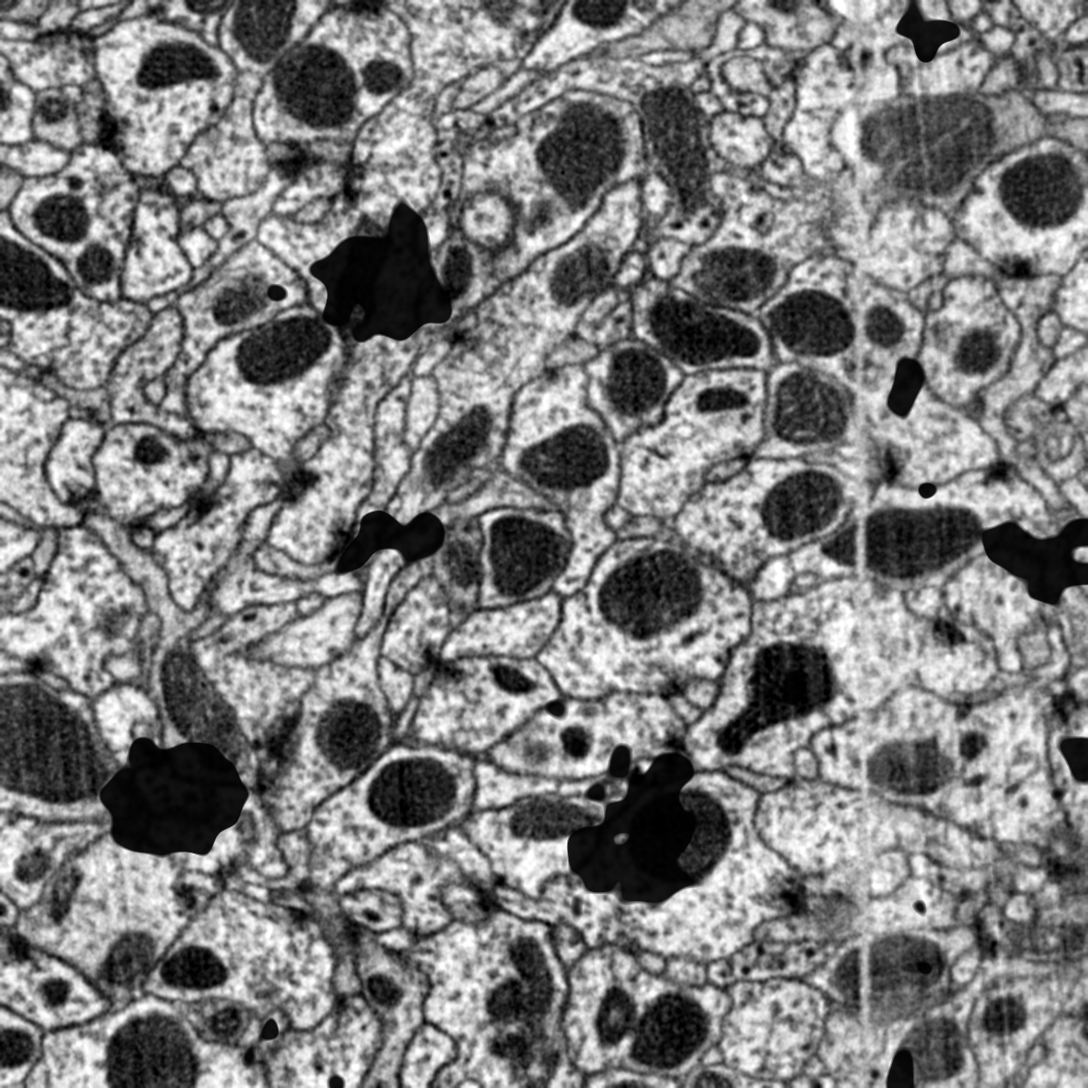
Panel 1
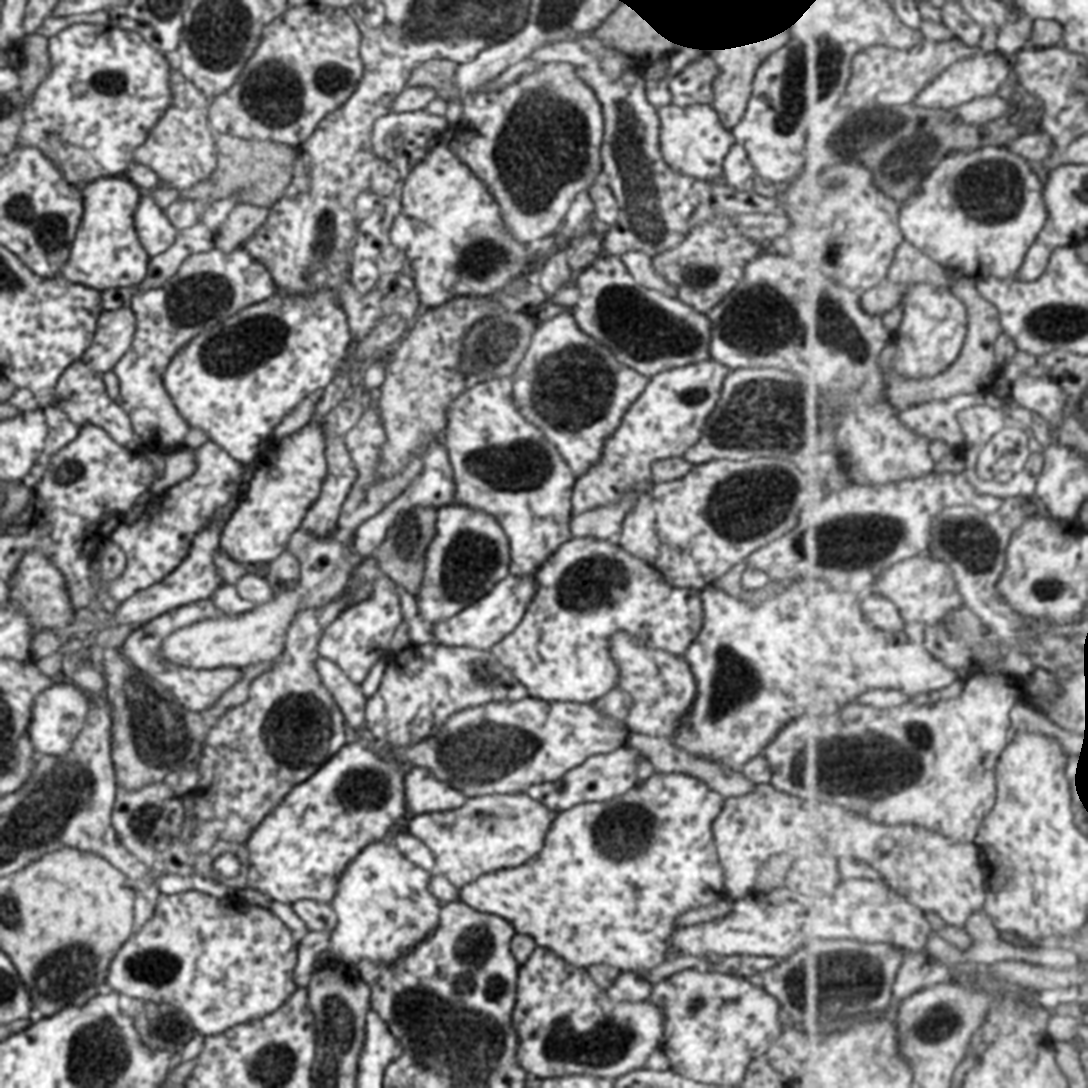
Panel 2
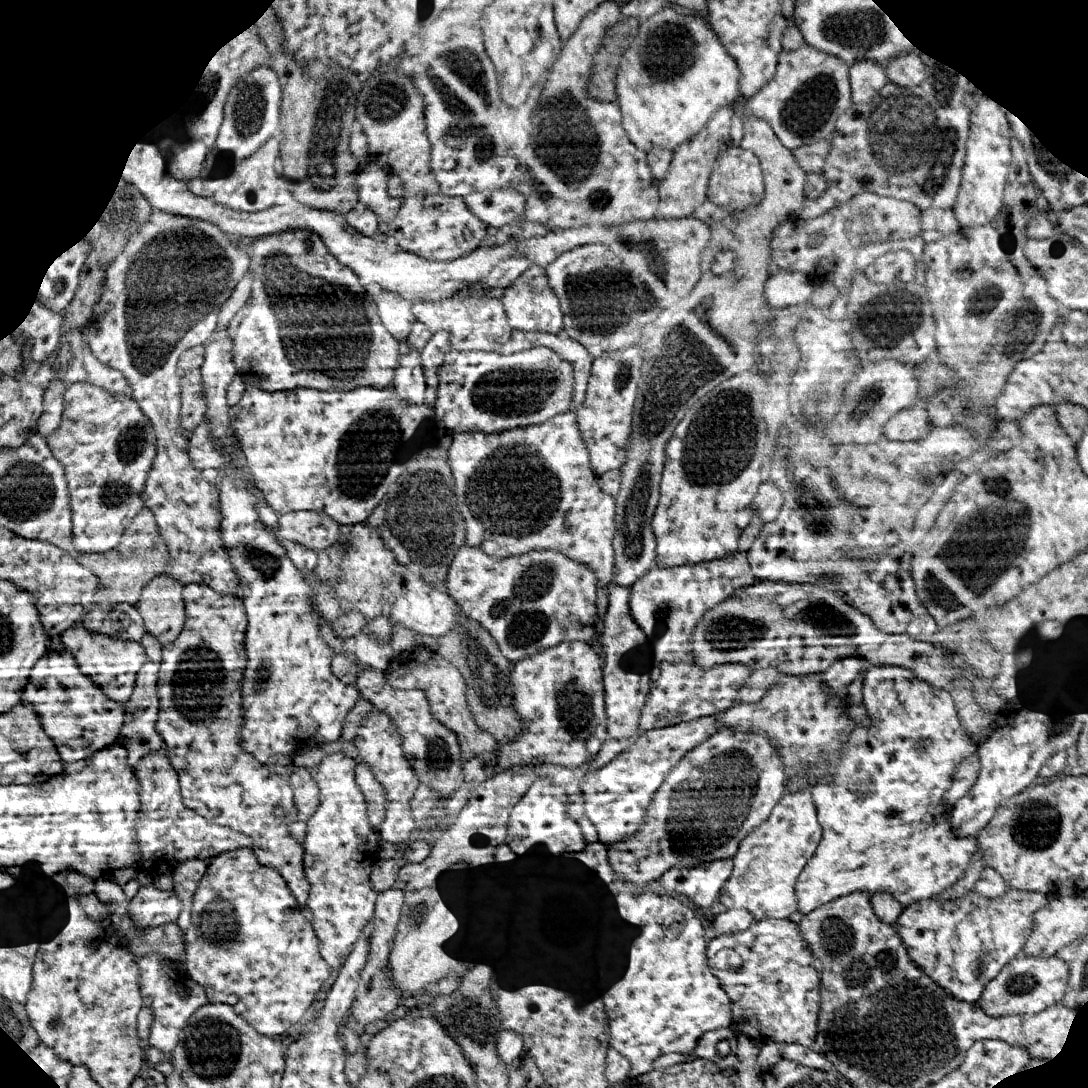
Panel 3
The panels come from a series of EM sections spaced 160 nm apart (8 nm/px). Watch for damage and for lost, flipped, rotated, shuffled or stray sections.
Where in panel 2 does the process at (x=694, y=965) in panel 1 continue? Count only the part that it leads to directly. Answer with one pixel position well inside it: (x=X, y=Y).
(x=628, y=987)

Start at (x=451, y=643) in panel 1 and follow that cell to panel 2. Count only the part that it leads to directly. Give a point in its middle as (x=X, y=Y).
(x=495, y=616)

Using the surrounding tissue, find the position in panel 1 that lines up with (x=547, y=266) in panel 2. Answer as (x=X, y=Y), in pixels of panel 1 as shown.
(x=595, y=267)

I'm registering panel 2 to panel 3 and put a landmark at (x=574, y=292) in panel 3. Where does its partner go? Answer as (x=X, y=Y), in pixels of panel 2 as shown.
(x=748, y=293)

